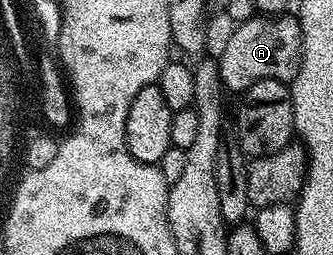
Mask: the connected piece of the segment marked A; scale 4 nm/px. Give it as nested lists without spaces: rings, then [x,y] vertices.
[[[255,16],[232,27],[217,64],[221,85],[226,91],[243,92],[259,80],[292,83],[301,67],[301,24],[296,17],[289,17]]]

